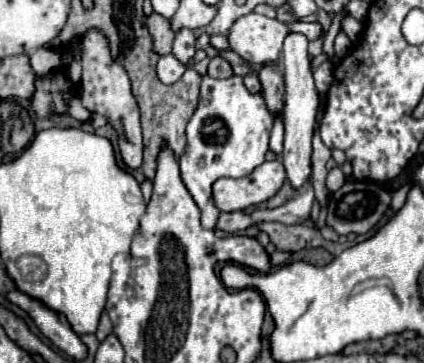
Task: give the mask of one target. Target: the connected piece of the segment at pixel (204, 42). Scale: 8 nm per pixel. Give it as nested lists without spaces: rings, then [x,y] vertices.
[[[203,33],[197,38],[196,49],[204,50],[210,58],[219,56],[219,51],[211,45],[209,35],[206,33]]]

